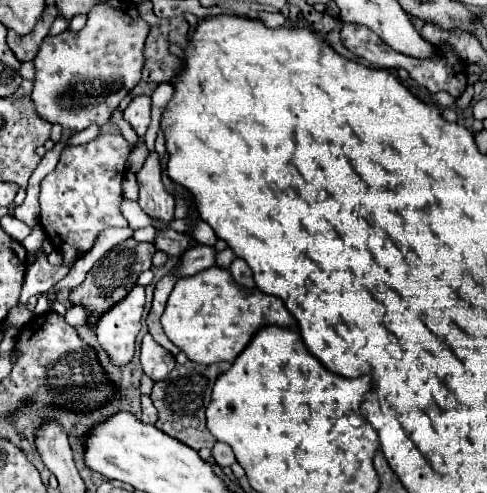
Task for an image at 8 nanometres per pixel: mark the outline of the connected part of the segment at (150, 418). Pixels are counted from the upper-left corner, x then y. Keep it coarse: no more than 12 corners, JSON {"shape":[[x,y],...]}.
{"shape":[[143,396],[141,420],[155,424],[157,410],[151,398]]}

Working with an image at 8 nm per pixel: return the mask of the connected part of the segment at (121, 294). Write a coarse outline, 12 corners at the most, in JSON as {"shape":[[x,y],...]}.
{"shape":[[123,240],[71,290],[89,310],[89,328],[119,304],[155,246]]}

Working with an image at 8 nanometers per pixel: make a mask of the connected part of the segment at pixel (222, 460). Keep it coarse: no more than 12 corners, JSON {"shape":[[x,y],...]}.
{"shape":[[229,444],[213,446],[213,460],[219,466],[231,466],[235,456]]}

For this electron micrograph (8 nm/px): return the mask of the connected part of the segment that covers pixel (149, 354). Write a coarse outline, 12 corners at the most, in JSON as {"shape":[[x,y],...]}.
{"shape":[[151,334],[141,342],[143,372],[159,382],[175,358]]}

